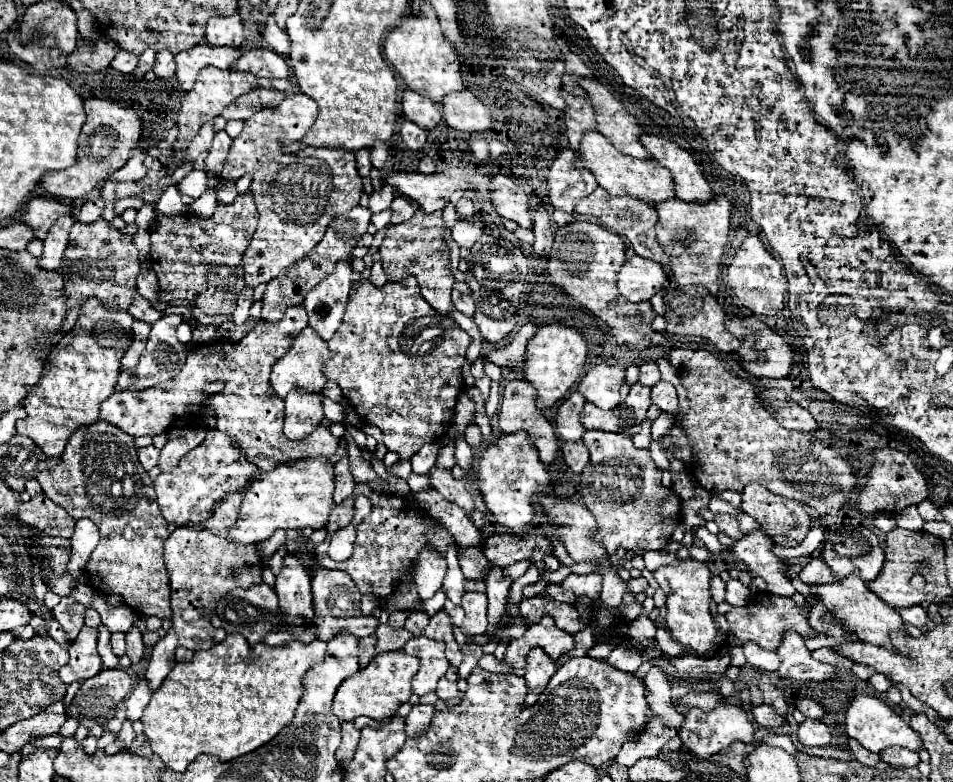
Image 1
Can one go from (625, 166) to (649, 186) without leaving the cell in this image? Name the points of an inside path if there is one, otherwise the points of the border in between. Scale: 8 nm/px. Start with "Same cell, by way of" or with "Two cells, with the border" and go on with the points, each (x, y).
Same cell, by way of (630, 176)

